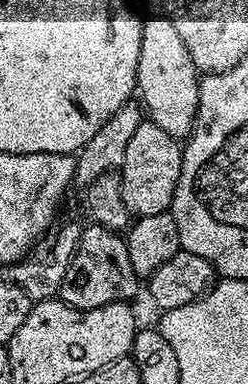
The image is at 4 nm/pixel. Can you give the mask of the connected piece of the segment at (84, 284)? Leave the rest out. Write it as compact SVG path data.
M86 224L82 226L78 247L64 272L64 280L57 297L77 310L91 310L104 308L104 304L113 302L130 302L138 285L140 279L128 257L125 237L119 231Z

